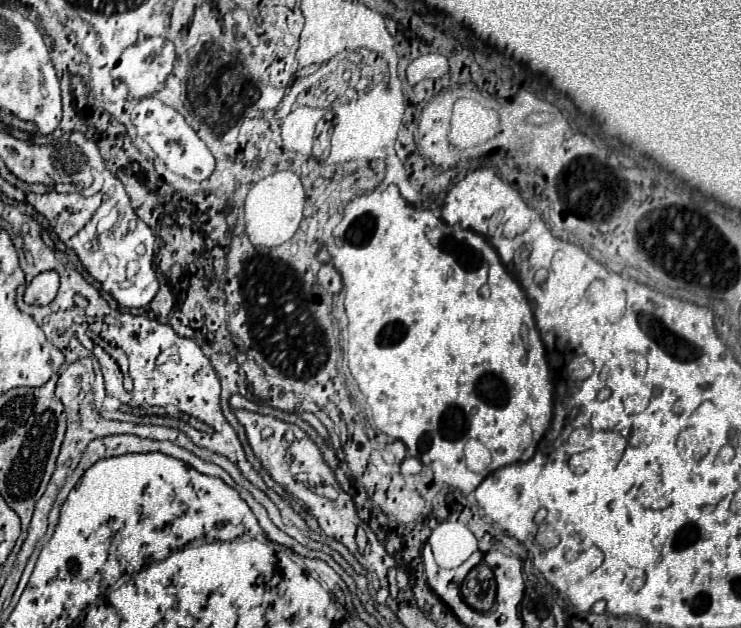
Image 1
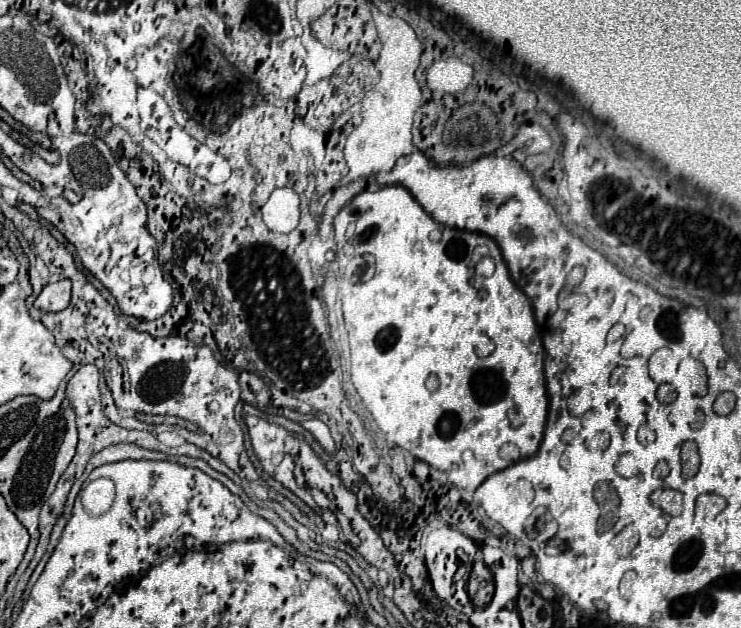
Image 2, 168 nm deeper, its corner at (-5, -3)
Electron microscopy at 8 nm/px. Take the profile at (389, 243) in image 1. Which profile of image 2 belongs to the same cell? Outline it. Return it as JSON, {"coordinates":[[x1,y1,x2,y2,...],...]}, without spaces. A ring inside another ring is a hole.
{"coordinates":[[383,186,377,192,361,192,357,194,345,208,341,208,341,212,333,218,333,228,335,234,345,234,347,228,351,226,353,236,349,238,349,242,355,248,355,254,367,252,373,254,377,260,377,270,375,276,367,282,359,282,353,286,341,286,339,294,341,294,341,302,343,302,343,318,345,318,345,326,349,332,349,342,351,342,351,380,353,386,357,388,363,404,367,406,367,410,371,412,373,420,377,422,377,426,383,430,383,434,397,444,403,450,409,450,417,460,427,462,431,468,443,470,447,472,447,480,463,490,477,490,483,480,497,472,503,470,507,466,511,466,517,460,529,458,533,456,543,440,543,430,547,424,547,408,549,408,549,400,547,400,547,388,545,388,545,374,543,374,543,360,545,360,545,352,543,350,527,350,531,346,531,340,537,332,537,324,535,324,535,316,533,316,533,308,529,304,529,300,525,298,525,294,515,286,515,282,511,280,511,274,501,258,499,246,483,234,475,234,475,232,465,232,465,230,453,230,447,228,443,224,439,224,437,220,433,220,423,206,413,198,413,194,405,188,405,186],[433,226,441,230,441,240,433,242,429,236,433,232],[485,256,493,256,495,260,495,272,487,278,479,276,475,272,475,264],[509,408,513,408,517,412,517,416,523,418,523,422,513,428,509,414],[465,452,473,452,475,456,475,464,465,464,463,462,463,454]]}

